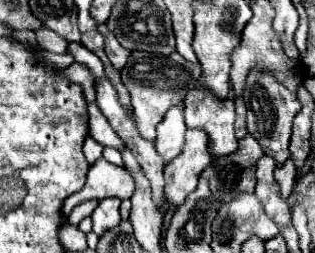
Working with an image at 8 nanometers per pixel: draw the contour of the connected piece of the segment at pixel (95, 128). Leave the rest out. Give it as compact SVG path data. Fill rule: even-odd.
M95 103L88 104L88 116L89 135L97 143L107 145L107 147L121 147L123 145Z

